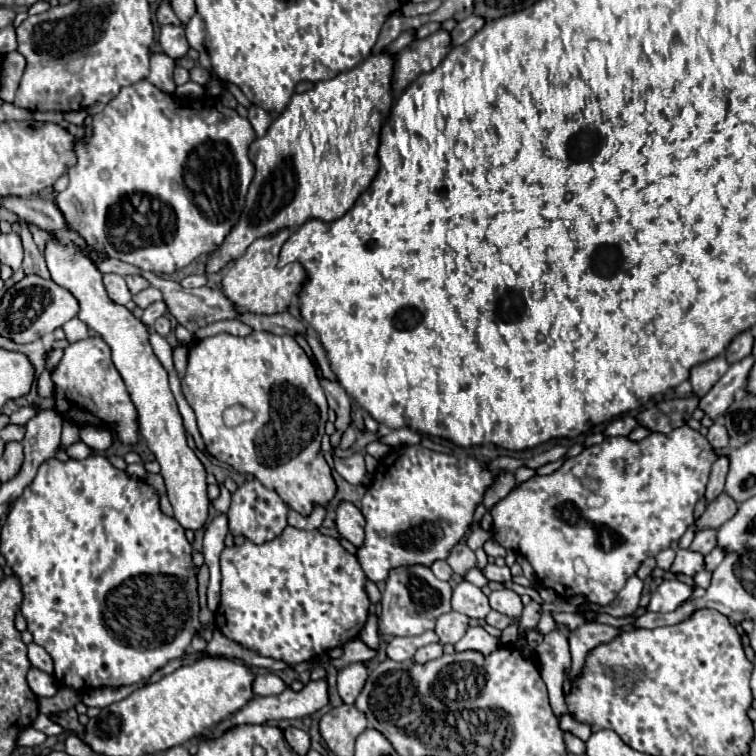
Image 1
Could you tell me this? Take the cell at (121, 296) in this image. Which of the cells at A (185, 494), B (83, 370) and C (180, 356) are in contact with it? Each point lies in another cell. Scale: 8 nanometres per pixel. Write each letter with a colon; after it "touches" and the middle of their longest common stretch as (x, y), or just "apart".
A: touches (108, 293)
B: apart
C: apart

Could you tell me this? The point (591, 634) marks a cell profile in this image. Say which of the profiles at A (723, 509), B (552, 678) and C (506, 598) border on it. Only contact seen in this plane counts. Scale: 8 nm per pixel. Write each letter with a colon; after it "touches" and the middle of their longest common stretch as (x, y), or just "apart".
A: apart
B: touches (569, 649)
C: apart

